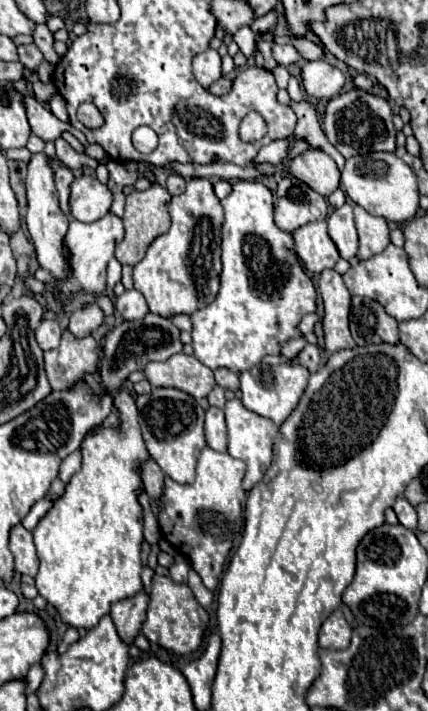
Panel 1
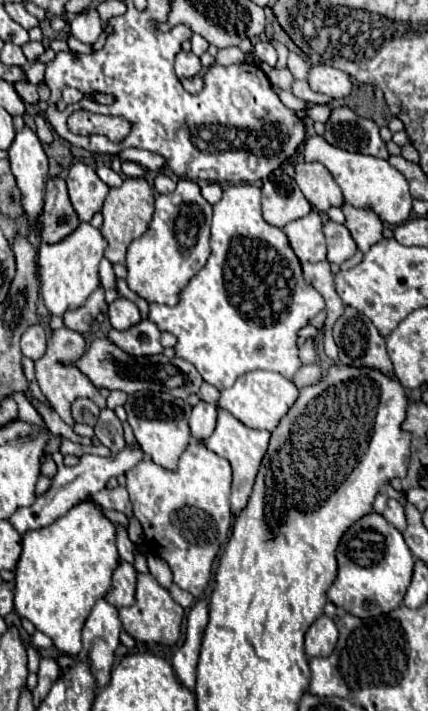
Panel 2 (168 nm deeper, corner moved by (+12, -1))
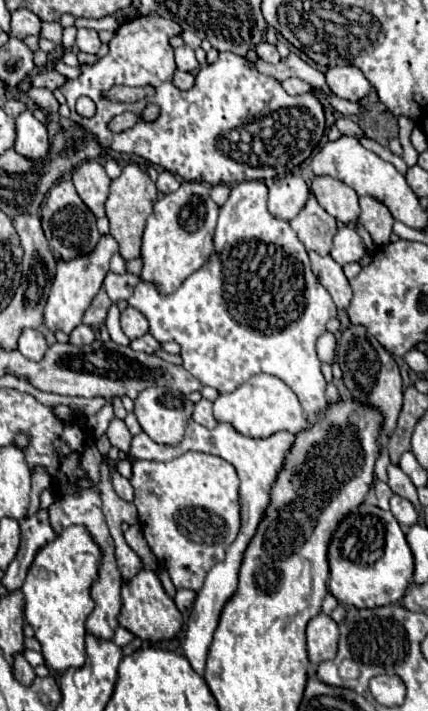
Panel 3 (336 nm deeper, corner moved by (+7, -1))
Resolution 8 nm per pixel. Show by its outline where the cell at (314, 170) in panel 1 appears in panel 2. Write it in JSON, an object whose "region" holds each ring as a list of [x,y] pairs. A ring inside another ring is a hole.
{"region":[[[318,162],[298,164],[296,184],[300,186],[308,202],[320,212],[326,212],[332,206],[338,206],[338,208],[344,206],[344,196],[342,196],[340,186],[334,182],[332,174]]]}

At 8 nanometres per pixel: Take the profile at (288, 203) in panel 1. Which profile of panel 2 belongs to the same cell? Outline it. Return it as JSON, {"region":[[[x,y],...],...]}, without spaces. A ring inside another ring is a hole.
{"region":[[[272,174],[262,184],[262,214],[272,226],[286,226],[288,222],[306,216],[312,206],[300,192],[296,180],[288,174]]]}

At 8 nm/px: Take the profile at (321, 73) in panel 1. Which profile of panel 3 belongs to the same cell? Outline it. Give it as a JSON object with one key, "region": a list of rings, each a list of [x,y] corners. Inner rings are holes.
{"region":[[[335,66],[325,72],[327,86],[339,98],[357,102],[371,92],[371,84],[355,66]]]}

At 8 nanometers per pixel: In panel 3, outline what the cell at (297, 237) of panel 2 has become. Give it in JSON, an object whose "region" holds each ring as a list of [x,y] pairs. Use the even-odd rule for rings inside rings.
{"region":[[[309,196],[305,210],[301,210],[301,214],[289,224],[305,244],[307,252],[317,252],[321,256],[327,256],[331,252],[333,234],[337,232],[337,220],[317,204],[315,196]]]}

